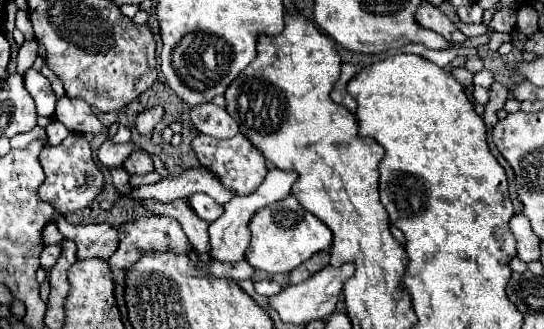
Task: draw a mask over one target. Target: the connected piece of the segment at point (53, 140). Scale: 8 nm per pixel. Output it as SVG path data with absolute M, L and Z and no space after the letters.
M54 121L54 123L50 123L46 127L46 135L48 135L50 145L60 145L70 135L70 131L60 121Z

